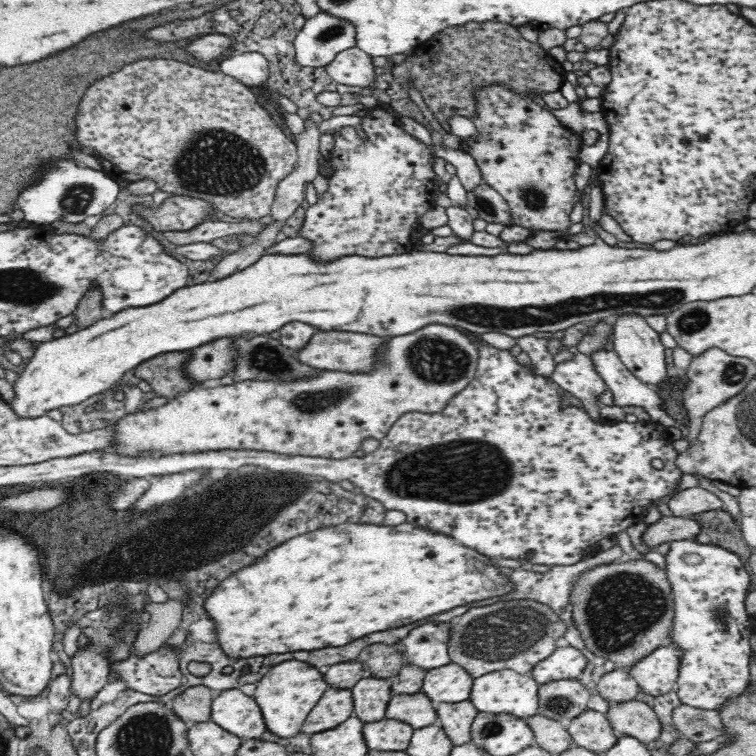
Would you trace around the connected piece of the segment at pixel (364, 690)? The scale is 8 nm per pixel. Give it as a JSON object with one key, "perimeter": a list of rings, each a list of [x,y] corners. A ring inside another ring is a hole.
{"perimeter":[[[362,678],[354,688],[352,688],[352,698],[354,698],[354,714],[362,722],[376,722],[384,718],[386,706],[392,698],[388,680],[380,678]]]}

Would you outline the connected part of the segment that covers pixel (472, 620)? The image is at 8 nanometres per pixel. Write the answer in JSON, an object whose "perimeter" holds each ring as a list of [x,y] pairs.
{"perimeter":[[[494,600],[490,606],[470,608],[464,616],[452,620],[452,632],[449,632],[448,652],[452,662],[460,664],[470,672],[472,678],[484,676],[489,672],[510,669],[520,674],[530,671],[545,658],[548,658],[556,648],[556,640],[567,631],[563,620],[546,604],[535,600]]]}

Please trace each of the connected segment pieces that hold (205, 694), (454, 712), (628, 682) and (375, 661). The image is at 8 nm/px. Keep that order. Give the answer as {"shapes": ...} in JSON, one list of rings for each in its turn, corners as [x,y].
{"shapes":[[[[205,686],[187,688],[173,699],[172,708],[187,724],[210,721],[212,698],[216,693]]],[[[466,700],[460,704],[440,704],[437,720],[453,746],[460,746],[471,742],[471,726],[477,714],[477,708]]],[[[621,669],[605,673],[597,683],[598,694],[610,703],[623,703],[634,700],[639,686],[636,679]]],[[[374,644],[362,650],[358,658],[364,666],[364,670],[372,676],[396,676],[400,668],[404,666],[404,656],[396,650],[396,646],[386,646],[386,644]]]]}

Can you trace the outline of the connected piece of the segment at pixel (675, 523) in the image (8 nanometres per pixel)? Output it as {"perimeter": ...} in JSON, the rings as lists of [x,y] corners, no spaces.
{"perimeter":[[[672,514],[648,525],[642,541],[645,546],[655,547],[663,542],[694,539],[700,534],[700,521],[691,517],[677,517]]]}

